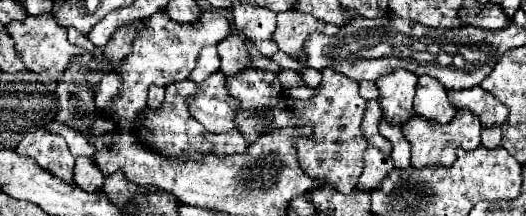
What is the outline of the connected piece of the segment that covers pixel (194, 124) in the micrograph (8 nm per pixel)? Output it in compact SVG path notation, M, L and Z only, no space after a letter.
M191 79L167 85L165 99L159 109L145 107L137 113L137 117L133 121L133 135L141 141L143 147L149 147L161 155L197 155L197 153L233 155L233 153L243 153L247 149L247 141L239 131L231 131L231 143L229 143L227 133L221 133L221 135L207 133L205 127L191 115L191 111L187 107L187 99L191 95L195 95L195 87L197 85Z

